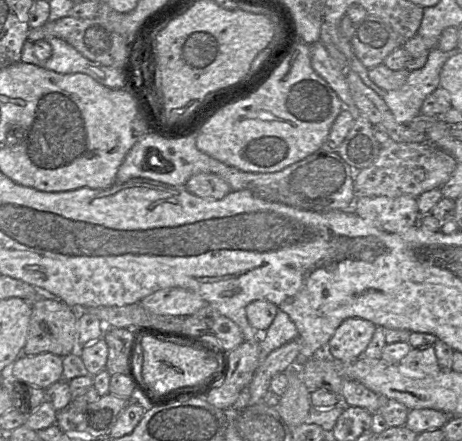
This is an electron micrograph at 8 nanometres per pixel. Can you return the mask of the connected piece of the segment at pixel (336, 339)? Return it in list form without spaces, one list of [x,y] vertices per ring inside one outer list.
[[[361,318],[344,320],[329,340],[326,356],[340,362],[363,356],[375,332],[376,325]]]

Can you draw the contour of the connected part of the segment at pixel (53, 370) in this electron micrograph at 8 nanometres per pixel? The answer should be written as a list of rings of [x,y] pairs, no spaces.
[[[49,352],[22,354],[6,371],[6,375],[14,381],[47,389],[63,379],[63,357]]]

